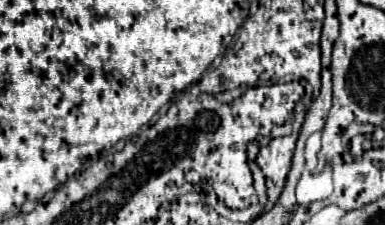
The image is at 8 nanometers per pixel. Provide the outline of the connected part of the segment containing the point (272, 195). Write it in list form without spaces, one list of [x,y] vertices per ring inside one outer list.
[[[300,120],[293,123],[290,136],[271,139],[267,147],[261,146],[256,163],[263,169],[267,186],[267,207],[272,209],[285,185],[285,175],[291,167],[291,153],[294,153],[295,143],[302,127]]]

